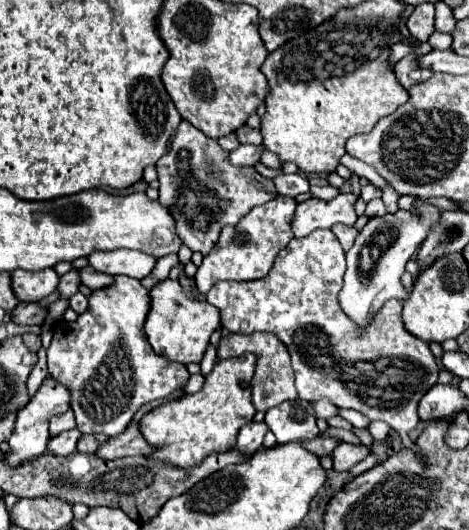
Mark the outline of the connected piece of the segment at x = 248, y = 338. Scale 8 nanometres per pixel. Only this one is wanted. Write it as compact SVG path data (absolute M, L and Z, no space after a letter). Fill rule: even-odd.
M253 332L253 334L229 334L225 338L221 338L217 354L221 360L231 358L231 356L241 356L241 354L249 354L253 352L257 356L257 370L255 370L255 378L253 378L253 404L257 410L269 410L271 406L277 406L279 402L285 400L295 400L297 398L297 390L293 386L295 376L291 370L291 362L289 362L289 354L287 354L287 346L283 346L283 342L271 334L271 332Z

